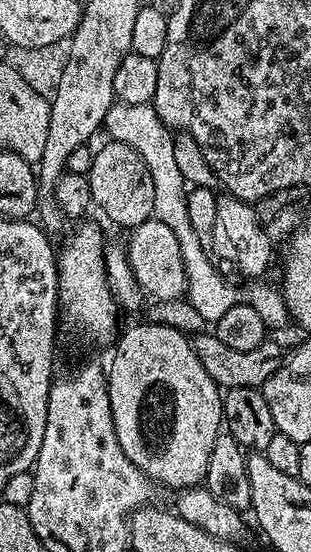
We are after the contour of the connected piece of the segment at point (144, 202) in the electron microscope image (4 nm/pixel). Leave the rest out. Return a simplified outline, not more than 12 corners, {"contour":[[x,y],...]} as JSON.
{"contour":[[123,141],[94,151],[94,207],[123,230],[153,215],[144,160]]}

